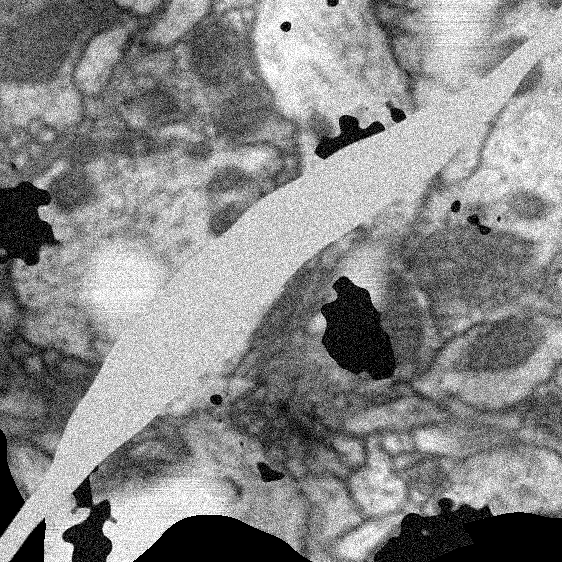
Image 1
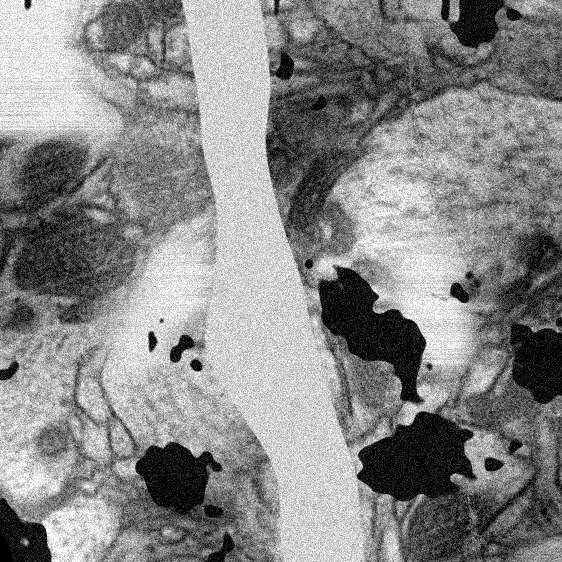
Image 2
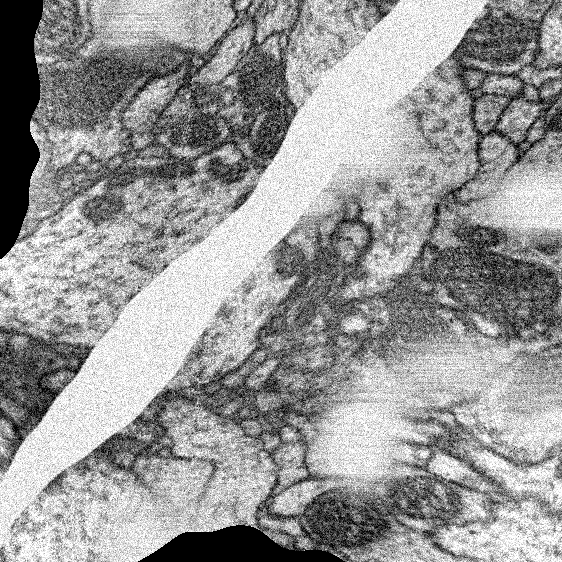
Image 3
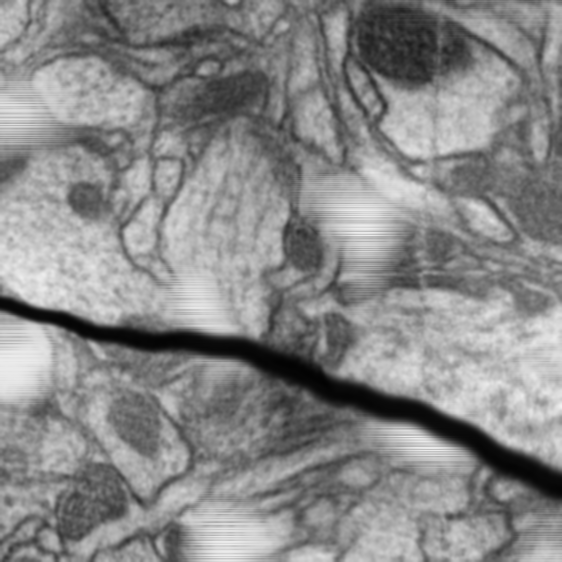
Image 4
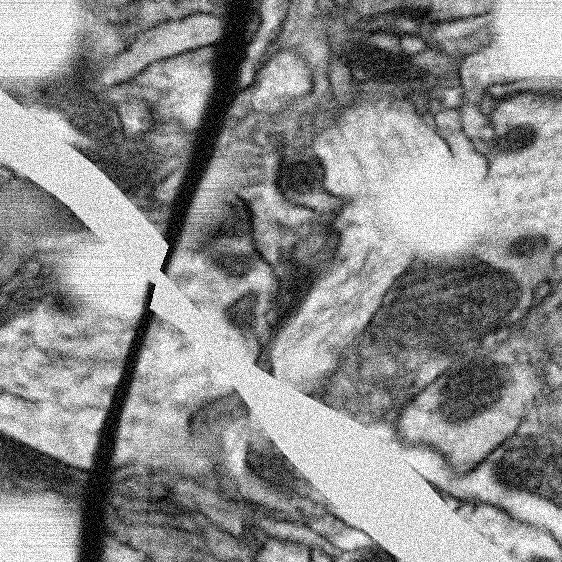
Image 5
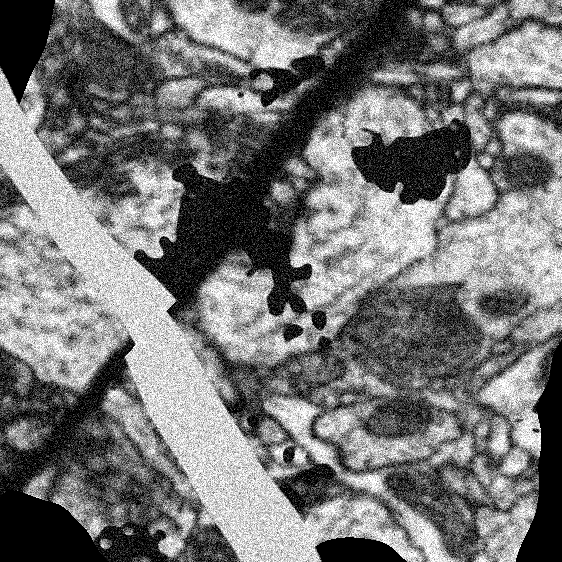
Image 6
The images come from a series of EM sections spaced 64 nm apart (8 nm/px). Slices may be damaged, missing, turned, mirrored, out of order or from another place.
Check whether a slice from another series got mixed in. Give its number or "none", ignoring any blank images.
none

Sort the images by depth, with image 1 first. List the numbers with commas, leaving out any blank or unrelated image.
1, 3, 2, 4, 5, 6

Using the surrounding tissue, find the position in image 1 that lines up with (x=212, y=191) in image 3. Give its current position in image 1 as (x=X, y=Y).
(x=178, y=172)

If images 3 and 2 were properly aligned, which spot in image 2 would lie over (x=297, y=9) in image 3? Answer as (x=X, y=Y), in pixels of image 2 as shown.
(x=259, y=478)

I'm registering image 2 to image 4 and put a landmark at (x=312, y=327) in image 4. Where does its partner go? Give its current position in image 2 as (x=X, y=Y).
(x=322, y=246)

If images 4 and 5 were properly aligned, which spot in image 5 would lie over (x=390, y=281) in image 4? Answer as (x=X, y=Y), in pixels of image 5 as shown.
(x=198, y=244)

